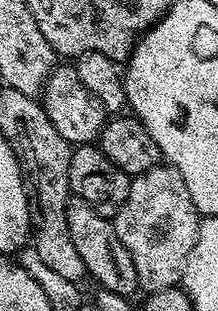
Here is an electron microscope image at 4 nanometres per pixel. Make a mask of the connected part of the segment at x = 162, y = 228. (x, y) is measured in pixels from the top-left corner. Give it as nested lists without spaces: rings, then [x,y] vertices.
[[[160,165],[134,176],[129,197],[125,197],[125,205],[119,207],[113,222],[120,245],[133,257],[133,269],[137,269],[144,292],[164,291],[182,280],[183,266],[199,236],[201,216],[175,167]]]

